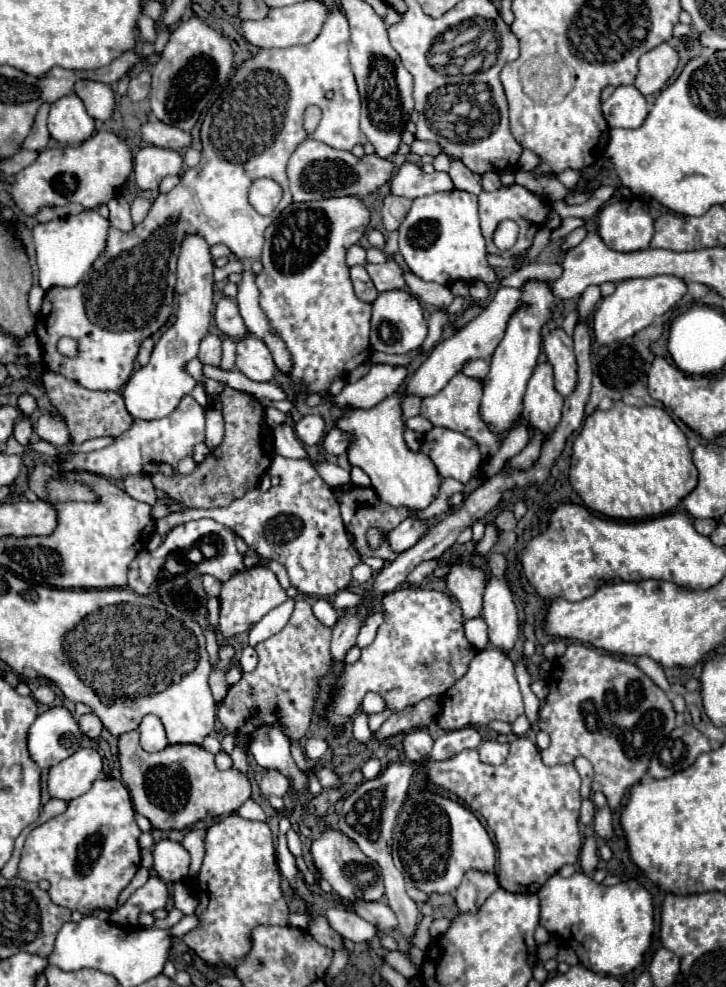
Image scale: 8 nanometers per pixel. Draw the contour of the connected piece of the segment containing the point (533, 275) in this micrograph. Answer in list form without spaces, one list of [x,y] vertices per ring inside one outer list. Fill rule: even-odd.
[[[531,262],[523,268],[519,268],[515,274],[511,274],[509,278],[503,278],[501,284],[503,286],[511,286],[511,288],[521,288],[523,284],[531,282],[531,280],[545,280],[545,278],[559,278],[561,274],[561,266],[559,264],[541,264],[541,262]]]

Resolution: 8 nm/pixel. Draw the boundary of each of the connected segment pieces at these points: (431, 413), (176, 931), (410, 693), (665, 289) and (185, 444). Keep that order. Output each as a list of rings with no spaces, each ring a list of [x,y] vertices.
[[[459,372],[451,378],[451,382],[437,396],[423,398],[421,416],[427,418],[433,426],[443,426],[443,428],[449,428],[449,430],[457,430],[457,432],[467,434],[469,438],[477,440],[477,444],[481,448],[481,454],[487,460],[499,450],[501,438],[491,434],[491,430],[487,430],[487,424],[479,418],[479,402],[481,402],[481,382]]]
[[[183,916],[171,930],[169,930],[169,934],[175,938],[175,936],[183,936],[183,934],[187,934],[189,930],[193,930],[195,926],[199,926],[199,920],[195,918],[195,916]]]
[[[401,588],[383,596],[381,608],[385,610],[385,622],[379,626],[375,640],[369,646],[361,648],[361,658],[355,664],[345,664],[341,668],[333,688],[329,690],[331,700],[319,716],[325,726],[333,728],[333,738],[339,738],[345,732],[345,724],[359,712],[361,700],[367,692],[379,692],[385,704],[393,712],[399,712],[405,706],[413,706],[427,696],[445,694],[459,678],[465,676],[471,658],[477,654],[477,648],[465,638],[461,608],[447,592],[427,588]]]
[[[653,276],[653,278],[633,278],[623,280],[617,284],[615,292],[599,302],[599,306],[593,312],[591,318],[591,330],[593,338],[599,344],[611,344],[615,340],[625,340],[637,334],[639,330],[647,328],[655,316],[663,316],[673,304],[681,300],[687,286],[685,282],[679,282],[675,276]]]
[[[185,396],[179,406],[161,420],[135,420],[133,426],[115,438],[113,444],[87,454],[73,454],[67,460],[59,460],[59,470],[85,470],[115,480],[125,480],[135,474],[165,474],[177,476],[177,464],[185,456],[193,456],[195,444],[205,440],[205,408],[195,398]]]

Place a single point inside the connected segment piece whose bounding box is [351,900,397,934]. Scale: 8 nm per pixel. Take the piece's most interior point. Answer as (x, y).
(377, 913)

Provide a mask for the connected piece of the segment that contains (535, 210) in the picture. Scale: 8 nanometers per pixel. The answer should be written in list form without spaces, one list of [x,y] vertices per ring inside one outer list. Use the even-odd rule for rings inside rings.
[[[503,186],[497,192],[481,192],[479,194],[479,216],[481,216],[481,230],[483,230],[483,236],[487,240],[487,252],[489,254],[501,254],[501,256],[513,256],[513,254],[529,248],[531,242],[533,242],[533,236],[537,234],[537,230],[541,226],[545,226],[547,212],[549,212],[549,202],[543,196],[531,194],[523,186]],[[507,218],[513,220],[513,222],[517,222],[517,226],[519,226],[519,238],[517,238],[517,244],[513,248],[509,248],[507,252],[501,252],[493,244],[493,232],[495,232],[497,224],[501,220],[507,220]]]

